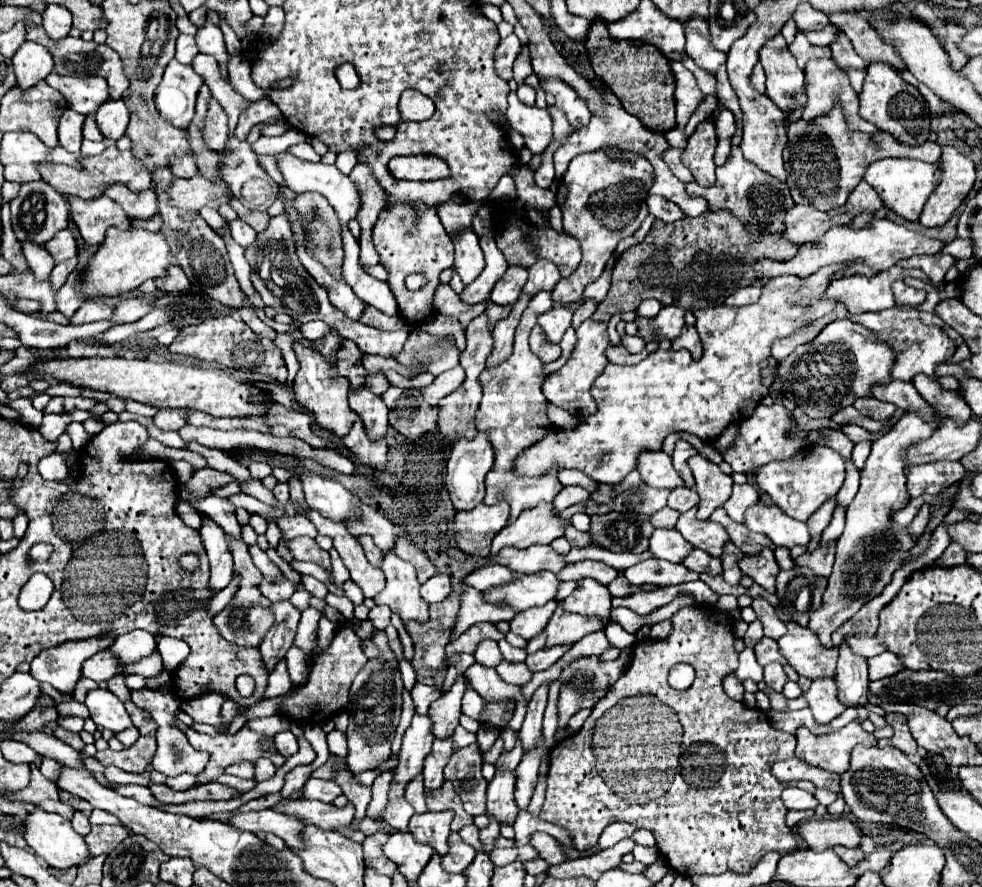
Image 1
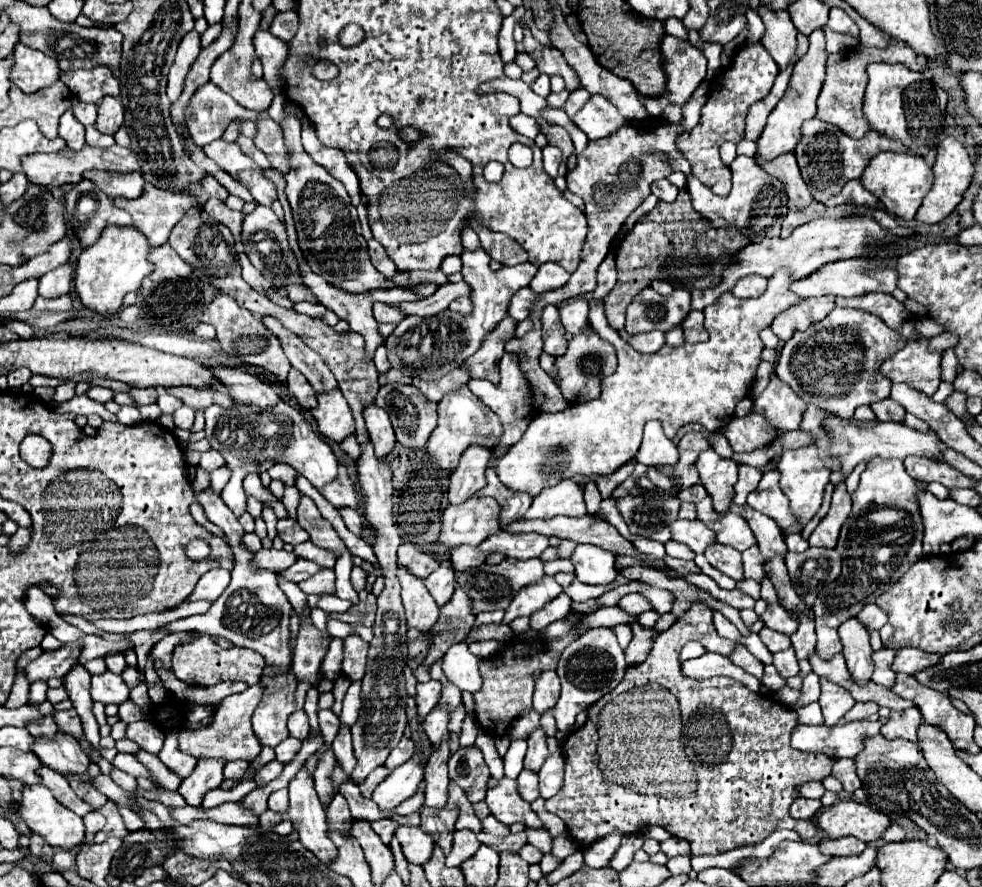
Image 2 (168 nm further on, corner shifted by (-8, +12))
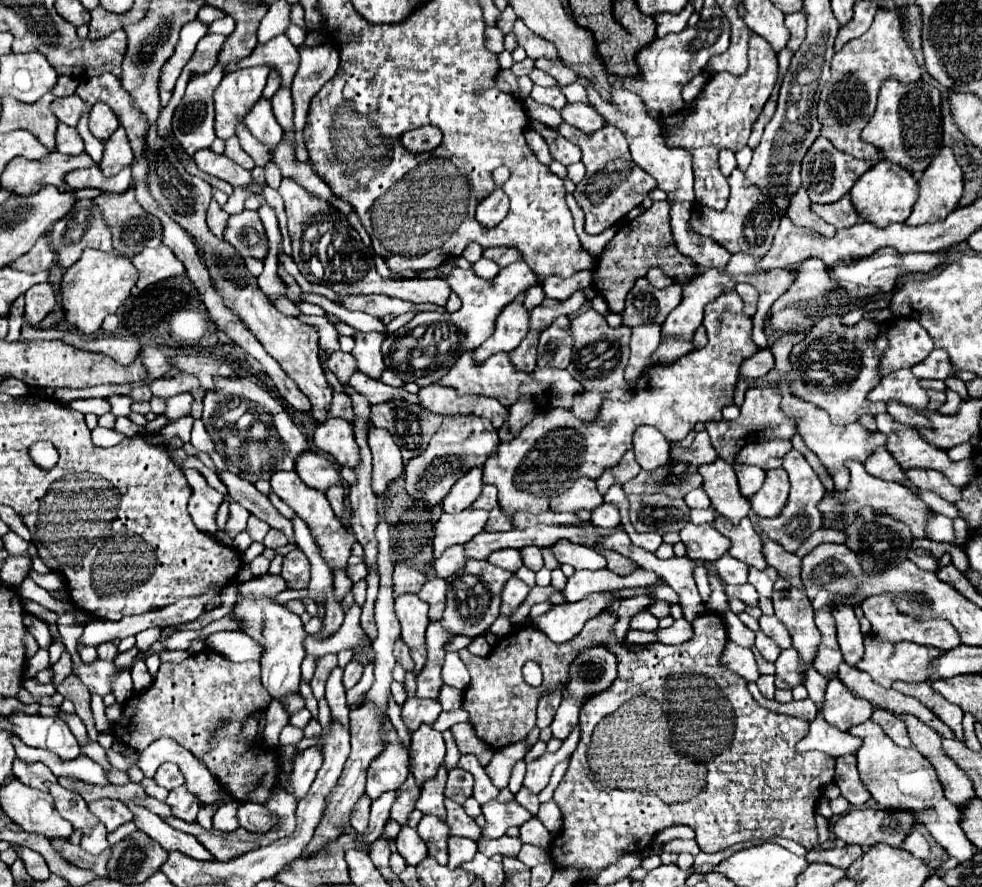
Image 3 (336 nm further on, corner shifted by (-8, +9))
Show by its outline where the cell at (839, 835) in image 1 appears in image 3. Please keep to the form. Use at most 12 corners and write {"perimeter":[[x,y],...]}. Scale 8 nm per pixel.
{"perimeter":[[853,808],[833,832],[845,844],[899,848],[913,822],[903,810]]}

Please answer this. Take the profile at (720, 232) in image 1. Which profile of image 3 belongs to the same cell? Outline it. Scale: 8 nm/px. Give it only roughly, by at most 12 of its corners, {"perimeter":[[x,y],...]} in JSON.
{"perimeter":[[671,204],[619,228],[593,272],[613,314],[651,268],[685,284],[697,274],[673,244]]}

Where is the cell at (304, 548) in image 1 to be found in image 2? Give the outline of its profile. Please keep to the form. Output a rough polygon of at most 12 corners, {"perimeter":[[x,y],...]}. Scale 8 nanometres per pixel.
{"perimeter":[[293,519],[277,521],[277,535],[283,543],[303,543],[307,531]]}

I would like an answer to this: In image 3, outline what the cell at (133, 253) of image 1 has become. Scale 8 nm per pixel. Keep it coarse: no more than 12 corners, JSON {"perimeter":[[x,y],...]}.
{"perimeter":[[87,248],[63,276],[65,316],[83,334],[129,298],[137,268]]}

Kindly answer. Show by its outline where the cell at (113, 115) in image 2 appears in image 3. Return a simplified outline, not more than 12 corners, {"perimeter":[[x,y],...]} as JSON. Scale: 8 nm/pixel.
{"perimeter":[[97,102],[89,112],[89,130],[105,142],[119,120],[107,104]]}

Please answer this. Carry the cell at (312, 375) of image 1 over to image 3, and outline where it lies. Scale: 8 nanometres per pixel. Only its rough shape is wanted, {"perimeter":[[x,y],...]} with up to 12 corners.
{"perimeter":[[347,420],[317,424],[313,442],[341,466],[355,466],[359,446]]}

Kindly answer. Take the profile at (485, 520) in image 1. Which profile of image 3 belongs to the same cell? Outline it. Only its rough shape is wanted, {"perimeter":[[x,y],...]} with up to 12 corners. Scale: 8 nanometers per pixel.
{"perimeter":[[485,510],[441,514],[435,522],[435,558],[467,544],[487,522]]}

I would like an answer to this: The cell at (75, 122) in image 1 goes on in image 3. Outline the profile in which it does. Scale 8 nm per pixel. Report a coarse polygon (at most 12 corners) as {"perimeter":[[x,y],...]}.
{"perimeter":[[67,124],[57,128],[57,152],[83,154],[81,136]]}

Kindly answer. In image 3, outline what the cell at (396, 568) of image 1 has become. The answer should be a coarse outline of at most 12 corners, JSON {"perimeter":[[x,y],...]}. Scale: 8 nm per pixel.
{"perimeter":[[417,594],[395,598],[401,638],[417,674],[427,658],[429,604]]}

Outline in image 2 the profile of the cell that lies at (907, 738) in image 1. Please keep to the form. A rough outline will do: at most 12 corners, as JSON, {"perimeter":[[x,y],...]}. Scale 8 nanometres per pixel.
{"perimeter":[[917,707],[891,711],[881,735],[917,743]]}

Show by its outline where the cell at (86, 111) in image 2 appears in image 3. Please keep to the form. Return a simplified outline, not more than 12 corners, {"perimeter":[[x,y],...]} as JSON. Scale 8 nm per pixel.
{"perimeter":[[77,96],[57,98],[55,116],[67,126],[77,126],[87,104]]}

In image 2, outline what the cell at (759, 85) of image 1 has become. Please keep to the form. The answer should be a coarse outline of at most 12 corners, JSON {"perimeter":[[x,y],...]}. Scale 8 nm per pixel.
{"perimeter":[[745,45],[709,89],[701,121],[677,147],[715,195],[731,189],[719,145],[775,83],[777,63]]}

